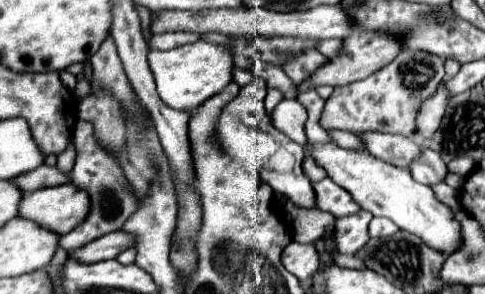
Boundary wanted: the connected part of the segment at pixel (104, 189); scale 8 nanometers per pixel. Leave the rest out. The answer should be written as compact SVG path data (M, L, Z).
M81 119L76 121L72 141L74 141L76 151L78 151L76 165L72 169L72 183L80 185L80 189L88 191L88 195L92 199L92 207L90 207L90 215L86 217L84 223L80 223L74 231L60 237L60 247L66 253L72 253L72 251L80 249L82 245L86 245L86 243L90 243L90 241L94 241L94 239L98 239L98 237L102 237L106 233L122 229L126 219L138 207L138 201L134 201L132 191L128 189L126 177L122 175L120 167L114 163L114 157L108 155L106 149L100 147L100 143L94 139L94 127L88 121Z

